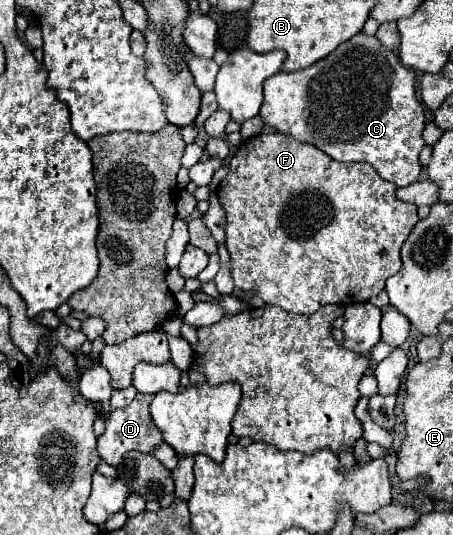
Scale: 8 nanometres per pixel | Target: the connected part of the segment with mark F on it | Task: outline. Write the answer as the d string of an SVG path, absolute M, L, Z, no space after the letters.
M280 132L260 134L256 138L244 140L242 146L238 148L236 156L230 160L230 172L220 182L216 194L220 198L220 204L222 204L224 212L226 212L226 226L224 226L226 228L226 248L230 252L230 266L232 266L234 286L242 292L260 296L270 306L278 306L278 308L282 308L286 312L294 312L294 314L314 314L326 304L350 306L350 304L356 304L356 302L366 302L372 296L376 296L384 288L384 282L390 276L394 276L402 270L400 248L406 242L412 228L416 226L416 222L420 220L418 214L416 214L416 206L398 200L396 198L396 186L390 184L390 182L384 182L378 176L378 172L372 168L372 164L338 162L338 160L330 158L328 154L324 154L322 150L318 150L316 146L300 142L300 140L296 140L292 136L286 136L286 134L280 134Z

